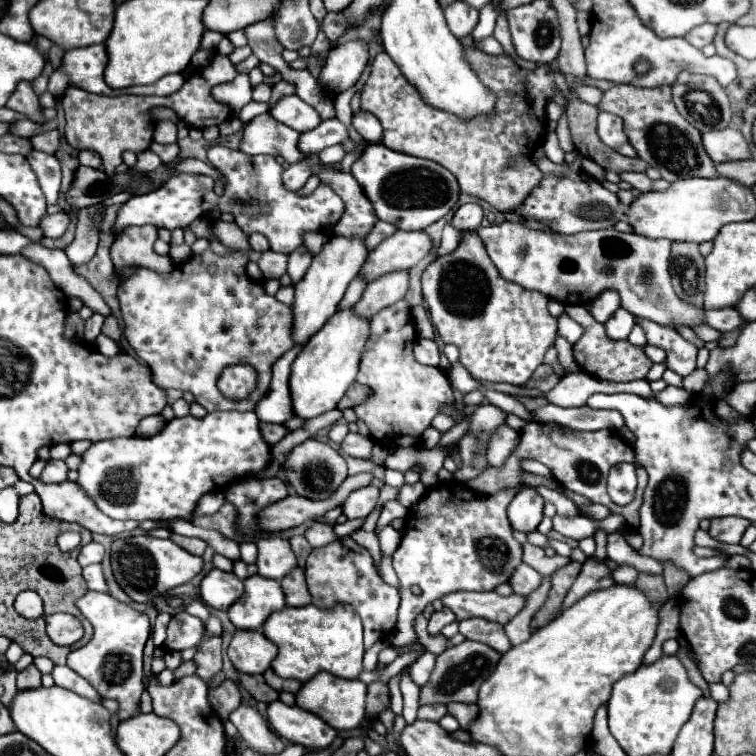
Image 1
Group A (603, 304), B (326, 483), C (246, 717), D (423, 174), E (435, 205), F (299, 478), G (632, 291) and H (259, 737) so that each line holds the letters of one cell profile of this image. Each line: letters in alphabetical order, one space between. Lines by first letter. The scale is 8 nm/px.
A
B F
C H
D E
G

